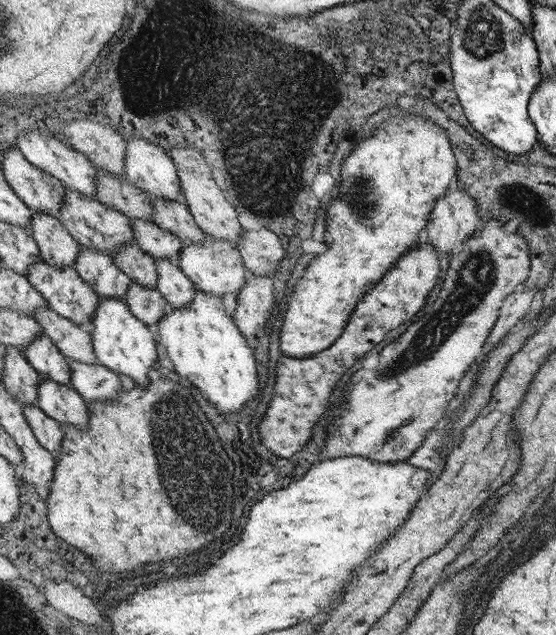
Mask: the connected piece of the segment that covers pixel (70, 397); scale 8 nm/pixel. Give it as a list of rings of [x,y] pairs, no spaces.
[[[39,375],[39,397],[35,405],[49,417],[75,427],[89,425],[89,407],[85,399],[71,387],[51,381],[47,375]]]

